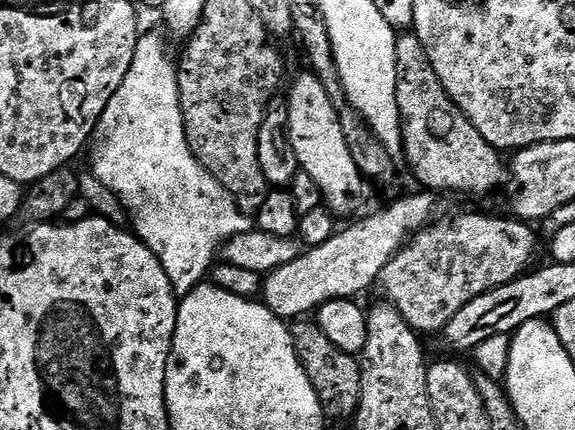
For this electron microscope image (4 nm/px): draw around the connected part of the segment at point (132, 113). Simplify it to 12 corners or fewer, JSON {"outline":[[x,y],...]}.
{"outline":[[145,33],[90,169],[177,295],[223,261],[261,276],[265,234],[192,155],[177,63]]}

